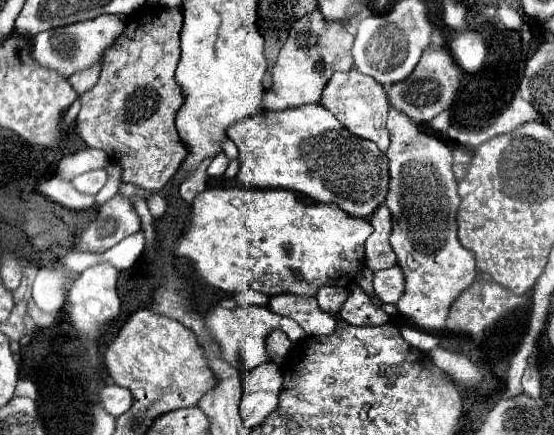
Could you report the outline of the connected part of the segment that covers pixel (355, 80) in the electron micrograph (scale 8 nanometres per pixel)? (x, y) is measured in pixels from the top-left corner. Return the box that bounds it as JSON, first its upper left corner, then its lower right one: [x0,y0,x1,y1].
[319,67,389,153]

